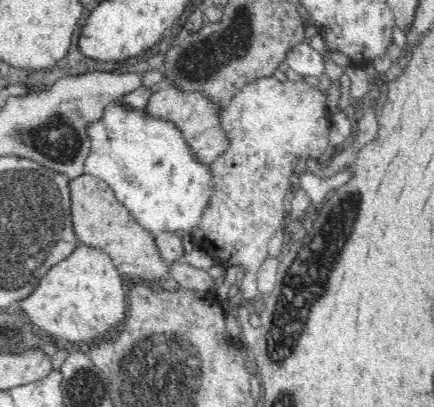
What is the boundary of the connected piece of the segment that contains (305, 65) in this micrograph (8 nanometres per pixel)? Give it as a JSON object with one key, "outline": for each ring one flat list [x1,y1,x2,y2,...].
{"outline":[[298,43,288,50,286,62,290,68,290,74,301,76,321,77,324,73,323,56,308,43]]}

